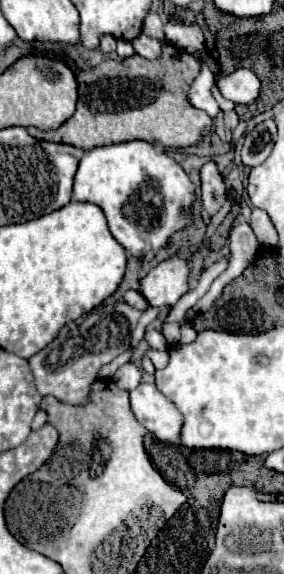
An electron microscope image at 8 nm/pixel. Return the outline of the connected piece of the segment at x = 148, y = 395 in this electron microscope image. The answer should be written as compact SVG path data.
M141 383L131 393L131 409L137 421L159 441L179 445L183 415L179 409L151 383Z

